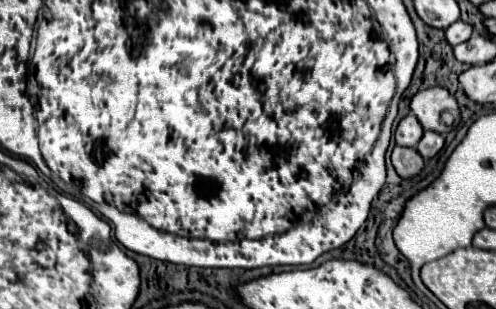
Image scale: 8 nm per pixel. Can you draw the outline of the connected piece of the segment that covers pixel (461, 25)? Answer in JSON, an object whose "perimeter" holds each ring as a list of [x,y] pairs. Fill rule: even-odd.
{"perimeter":[[[464,20],[454,22],[454,24],[446,30],[446,40],[448,40],[452,46],[456,46],[456,44],[460,44],[460,42],[466,42],[470,36],[472,36],[472,26],[470,26],[468,22],[464,22]]]}

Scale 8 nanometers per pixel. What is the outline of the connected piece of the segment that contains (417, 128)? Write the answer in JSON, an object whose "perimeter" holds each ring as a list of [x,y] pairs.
{"perimeter":[[[410,112],[406,118],[402,118],[402,122],[398,124],[396,132],[394,132],[394,140],[398,146],[406,146],[406,148],[416,148],[416,144],[420,142],[424,130],[418,122],[418,118]]]}

